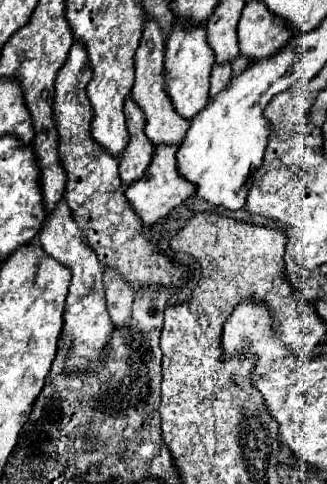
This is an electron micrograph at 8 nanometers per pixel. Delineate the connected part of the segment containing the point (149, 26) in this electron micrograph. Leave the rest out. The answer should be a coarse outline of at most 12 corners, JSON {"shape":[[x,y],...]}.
{"shape":[[146,22],[132,98],[152,144],[180,144],[184,120],[164,80],[164,34]]}

